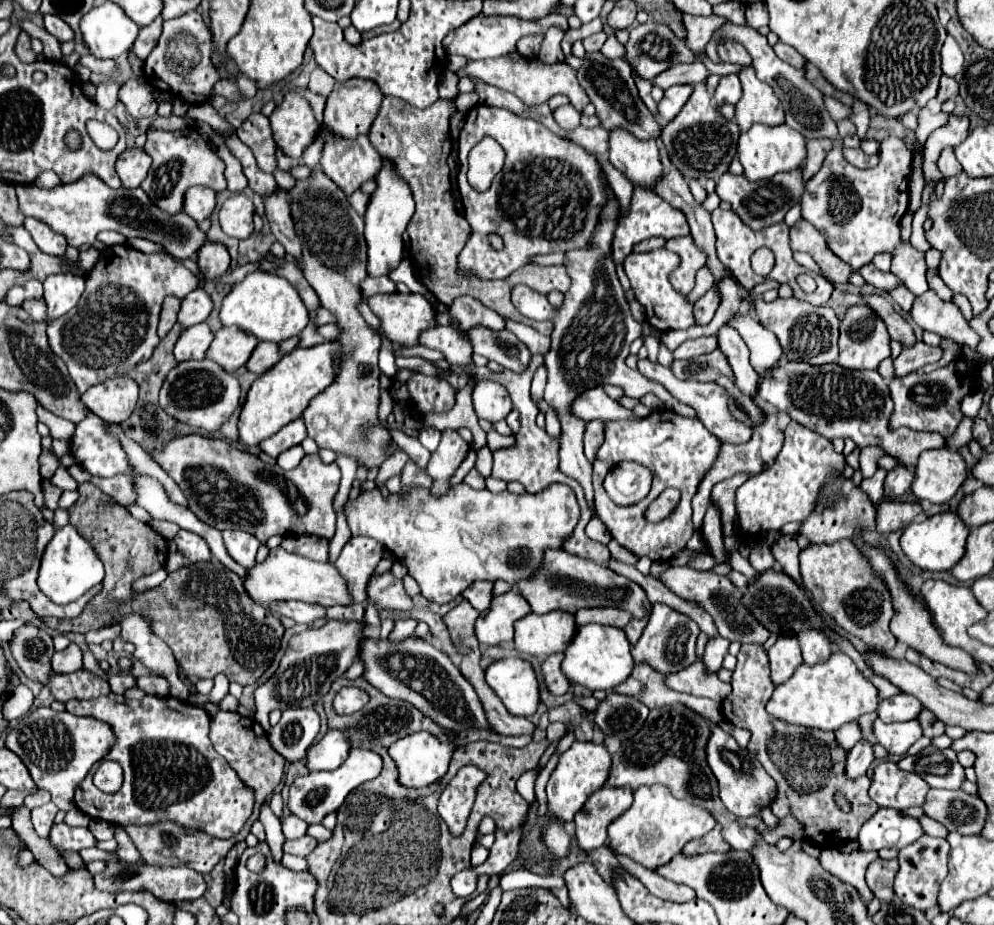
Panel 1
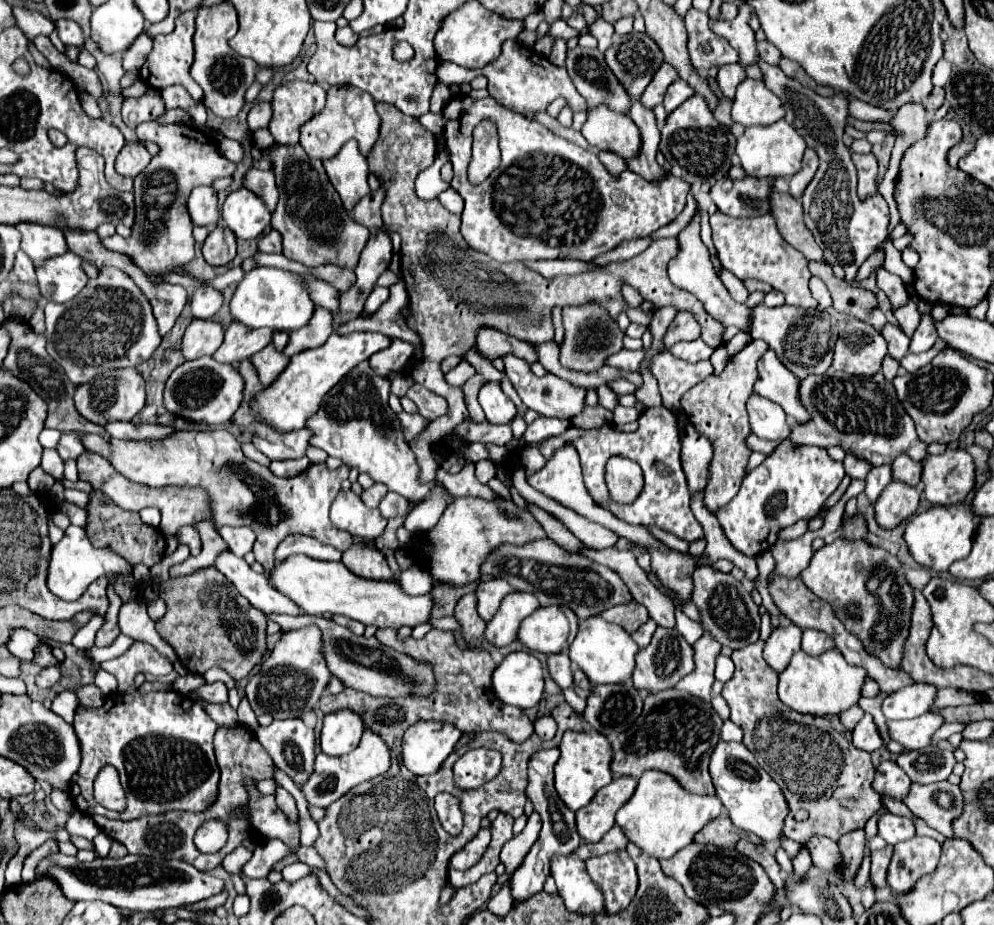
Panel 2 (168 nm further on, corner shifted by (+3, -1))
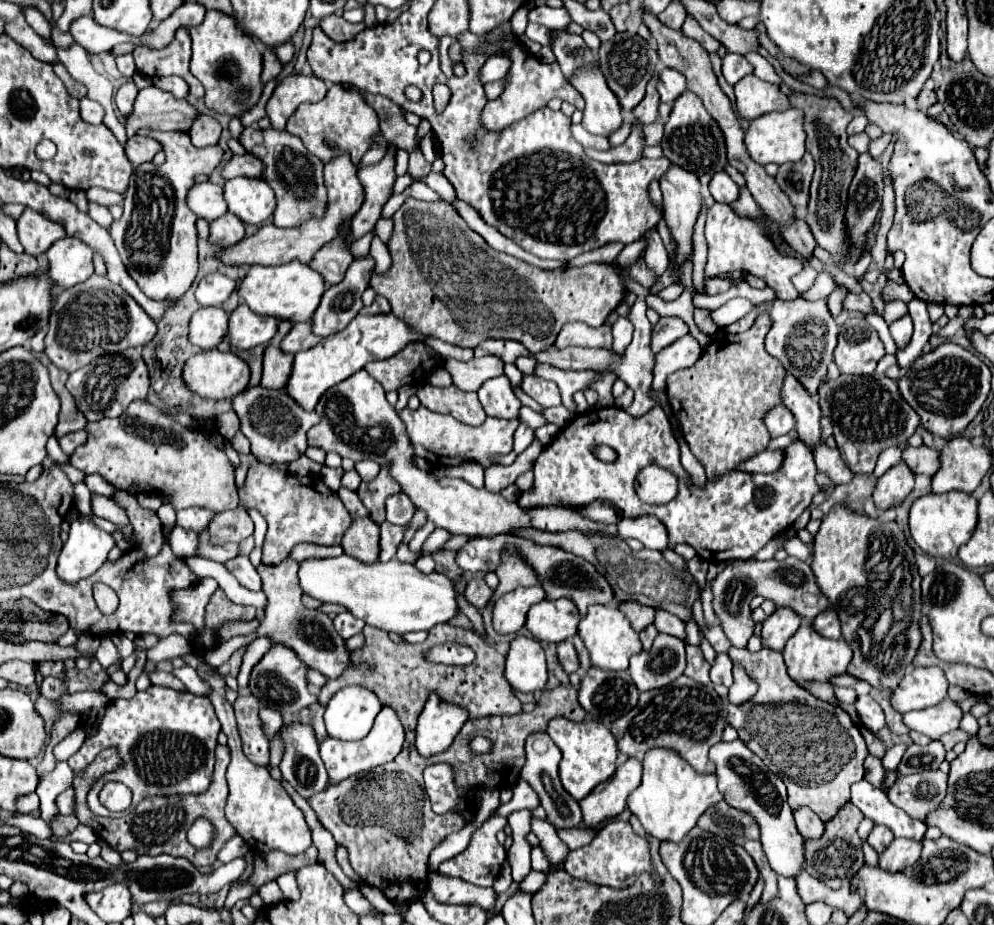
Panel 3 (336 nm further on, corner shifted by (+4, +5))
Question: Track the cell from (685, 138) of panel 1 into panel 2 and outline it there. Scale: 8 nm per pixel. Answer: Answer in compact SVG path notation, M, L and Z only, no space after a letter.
M693 94L691 98L687 98L687 102L683 102L667 116L667 122L661 130L659 150L665 154L669 172L683 178L695 188L703 182L715 184L717 180L727 176L735 154L735 136L727 126L721 126L721 122L715 120L705 98L701 94Z

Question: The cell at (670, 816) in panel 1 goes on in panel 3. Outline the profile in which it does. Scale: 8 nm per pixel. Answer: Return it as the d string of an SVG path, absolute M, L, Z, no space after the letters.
M652 748L644 756L644 776L642 784L630 794L628 808L636 814L646 832L656 836L658 840L680 842L698 822L698 818L706 812L710 804L722 800L722 794L716 786L714 774L700 774L678 752L666 748Z

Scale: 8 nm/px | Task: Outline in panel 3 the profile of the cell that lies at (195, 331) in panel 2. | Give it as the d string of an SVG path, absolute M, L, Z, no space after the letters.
M220 306L200 308L190 320L190 342L202 350L216 348L228 336L228 314Z

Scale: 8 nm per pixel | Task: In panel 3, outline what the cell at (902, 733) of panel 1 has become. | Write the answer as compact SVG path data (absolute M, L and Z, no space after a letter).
M944 698L940 704L916 710L916 712L906 712L904 714L904 724L910 730L916 730L920 734L930 736L932 740L938 740L940 736L956 730L962 720L962 710L956 702L950 698Z

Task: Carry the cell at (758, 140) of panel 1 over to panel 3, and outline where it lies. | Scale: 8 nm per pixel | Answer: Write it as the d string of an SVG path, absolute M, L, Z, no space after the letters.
M788 108L784 112L768 112L764 116L758 116L756 120L750 122L750 128L746 132L746 148L758 164L784 164L784 162L798 162L806 148L806 132L804 132L804 120L802 120L802 110L798 108Z

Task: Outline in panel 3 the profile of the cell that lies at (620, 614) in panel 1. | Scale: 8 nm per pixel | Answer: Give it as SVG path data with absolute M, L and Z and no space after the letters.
M622 602L618 608L626 614L626 618L630 620L630 624L632 624L632 628L634 628L636 632L642 632L642 630L644 630L646 626L650 626L650 624L654 622L654 618L656 618L656 610L654 610L654 608L640 606L638 602Z

